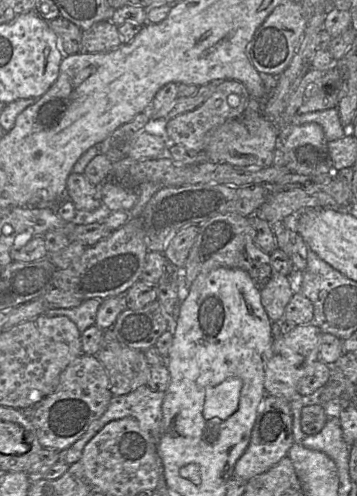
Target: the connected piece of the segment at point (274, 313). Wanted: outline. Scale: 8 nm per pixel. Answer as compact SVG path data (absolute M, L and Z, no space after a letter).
M273 274L268 283L260 289L261 302L269 319L278 322L293 296L289 277Z

